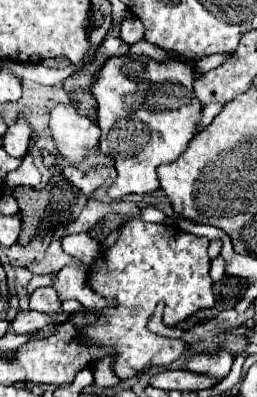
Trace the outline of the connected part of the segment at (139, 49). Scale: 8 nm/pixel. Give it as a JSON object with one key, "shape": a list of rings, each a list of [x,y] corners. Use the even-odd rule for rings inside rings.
{"shape":[[[141,40],[141,42],[133,44],[133,46],[129,48],[129,54],[149,56],[149,58],[155,58],[155,60],[163,60],[163,58],[167,58],[167,52],[165,52],[163,48],[155,46],[155,44],[151,44],[151,42],[145,42],[145,40]]]}

